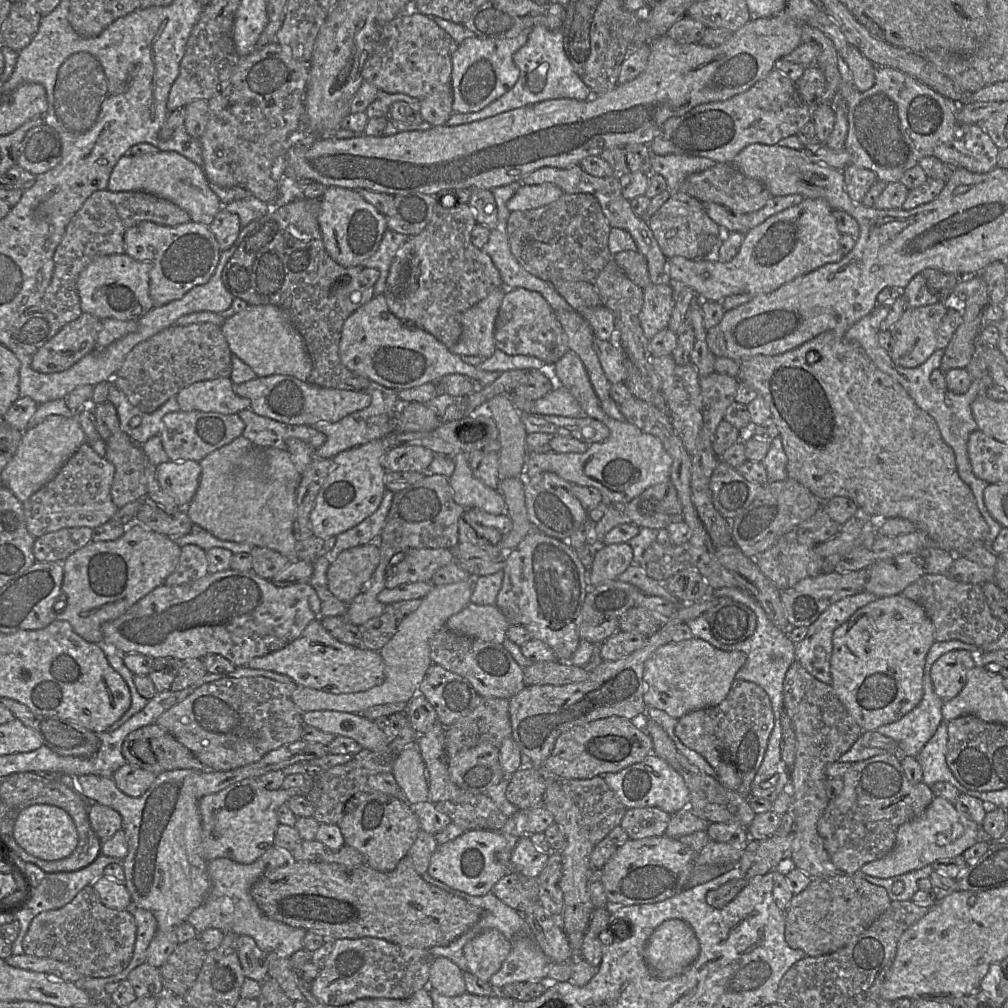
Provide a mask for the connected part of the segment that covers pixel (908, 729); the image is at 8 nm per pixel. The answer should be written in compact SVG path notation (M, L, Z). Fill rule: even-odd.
M924 673L923 677L923 698L921 702L910 712L898 721L880 726L877 732L892 738L897 743L896 755L901 758L904 756L916 757L925 744L933 737L938 727L944 720L942 706L945 703L934 691L930 673Z

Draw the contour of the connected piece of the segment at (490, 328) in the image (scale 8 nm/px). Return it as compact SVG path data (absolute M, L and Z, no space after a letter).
M504 286L496 288L462 314L462 334L451 348L455 354L479 356L482 359L493 355L497 349L494 339L495 319L505 291Z

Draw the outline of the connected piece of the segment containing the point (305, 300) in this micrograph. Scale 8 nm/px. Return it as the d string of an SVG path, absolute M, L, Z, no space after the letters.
M320 199L295 200L282 206L269 208L260 219L240 229L233 244L233 254L226 263L221 281L235 297L249 306L270 304L287 316L302 336L313 368L310 384L320 387L365 391L371 380L351 371L340 360L339 344L345 320L374 296L374 286L360 283L361 266L344 267L334 261L326 251L318 224Z

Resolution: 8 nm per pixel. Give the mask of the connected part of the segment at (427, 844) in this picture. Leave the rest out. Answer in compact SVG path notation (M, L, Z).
M420 831L406 856L411 858L415 870L424 880L451 893L450 887L438 880L435 880L428 874L431 857L438 846L439 844L433 834Z

